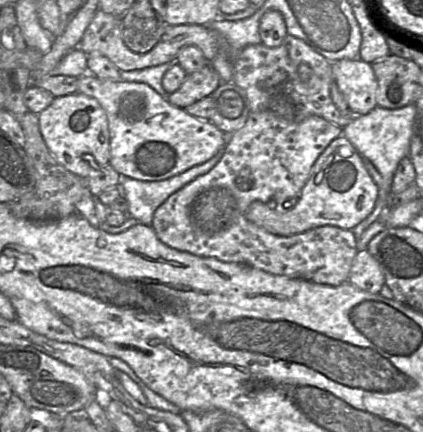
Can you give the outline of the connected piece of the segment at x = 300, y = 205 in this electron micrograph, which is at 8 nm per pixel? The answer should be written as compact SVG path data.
M341 135L318 157L292 209L278 212L268 204L254 201L249 206L246 217L255 225L280 236L292 236L321 226L352 230L372 213L378 197L379 188L365 168L363 157Z

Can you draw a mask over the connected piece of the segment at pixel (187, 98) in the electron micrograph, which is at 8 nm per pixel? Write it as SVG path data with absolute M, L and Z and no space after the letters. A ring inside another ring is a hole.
M210 63L201 70L186 76L181 87L168 94L168 101L175 107L187 108L193 103L211 96L222 84L219 74Z

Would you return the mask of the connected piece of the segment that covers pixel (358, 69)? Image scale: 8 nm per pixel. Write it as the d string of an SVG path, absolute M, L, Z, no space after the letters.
M360 58L332 62L333 80L345 98L352 115L366 115L377 106L378 83L372 65Z

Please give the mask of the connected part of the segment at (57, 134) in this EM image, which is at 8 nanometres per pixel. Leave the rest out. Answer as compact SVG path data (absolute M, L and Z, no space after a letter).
M80 92L55 97L39 116L41 135L56 160L70 172L88 179L109 164L110 138L107 115L99 102Z

